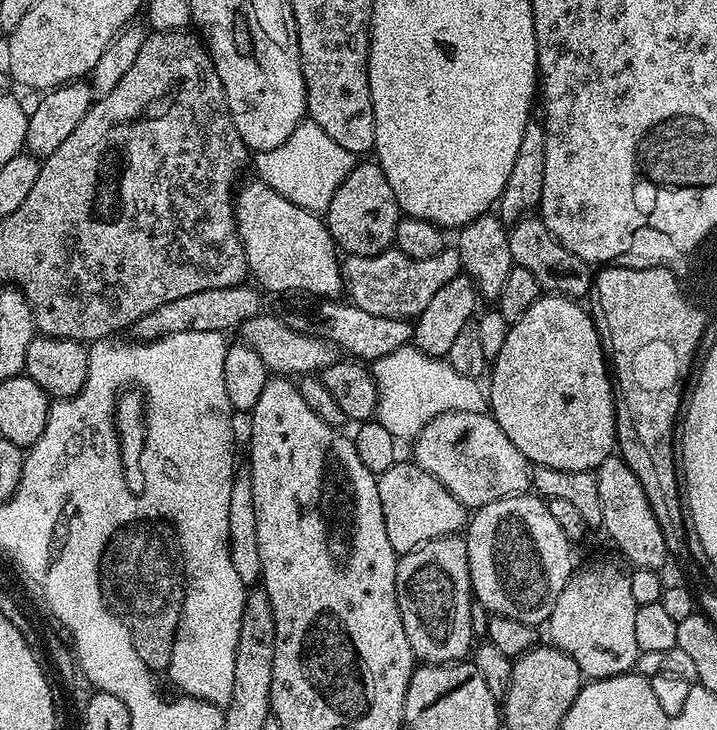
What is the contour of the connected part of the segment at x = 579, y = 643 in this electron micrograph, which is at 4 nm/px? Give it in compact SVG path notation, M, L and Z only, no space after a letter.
M596 560L584 569L573 571L554 610L546 621L548 636L555 647L578 662L581 677L605 680L631 673L640 655L634 638L634 614L638 605L630 591L630 575L612 560Z

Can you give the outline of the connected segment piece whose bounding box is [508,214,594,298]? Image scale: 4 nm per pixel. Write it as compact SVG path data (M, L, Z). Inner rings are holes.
M525 214L508 228L508 241L510 242L510 254L513 265L517 268L530 270L534 278L538 278L538 286L545 293L553 296L571 296L573 298L584 298L594 288L594 268L587 264L578 254L570 254L550 230L540 220L539 215Z

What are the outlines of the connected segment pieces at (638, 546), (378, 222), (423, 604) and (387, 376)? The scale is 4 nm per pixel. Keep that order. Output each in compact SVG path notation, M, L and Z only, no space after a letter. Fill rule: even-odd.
M613 454L602 461L595 473L598 478L598 502L602 502L603 531L608 531L609 538L616 543L617 550L629 560L632 568L663 569L670 556L664 526L657 509L655 512L648 501L643 482L636 477L637 469L626 466L619 454Z
M357 163L350 174L346 174L342 186L334 190L334 198L330 198L326 213L332 241L341 253L349 256L373 256L389 251L396 239L396 227L402 215L394 190L390 190L390 182L386 182L386 174L379 163L371 163Z
M463 535L439 536L430 542L421 544L413 552L403 553L396 562L396 597L398 598L398 610L402 614L402 626L406 630L406 642L410 642L410 650L417 661L426 664L454 664L463 661L473 651L472 608L474 609L474 597L472 594L472 579L468 569L468 542Z
M412 344L394 350L394 354L386 354L382 358L371 361L370 371L378 390L375 419L379 420L382 426L386 426L386 430L390 430L390 434L395 436L397 441L404 442L408 439L411 441L419 436L420 431L431 420L440 416L438 415L438 408L442 406L440 400L448 398L448 396L456 396L456 398L464 400L468 406L468 412L489 411L488 398L480 380L471 380L458 374L458 370L454 370L454 366L450 366L447 359L439 356L428 356Z

